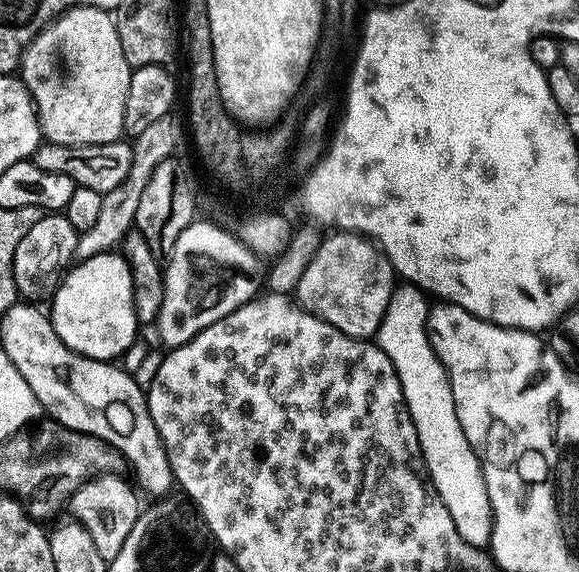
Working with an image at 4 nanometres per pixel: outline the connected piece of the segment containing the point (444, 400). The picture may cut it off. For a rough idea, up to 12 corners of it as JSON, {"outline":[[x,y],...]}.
{"outline":[[396,285],[377,344],[415,410],[419,453],[461,540],[493,515],[478,456],[427,335],[429,302]]}

